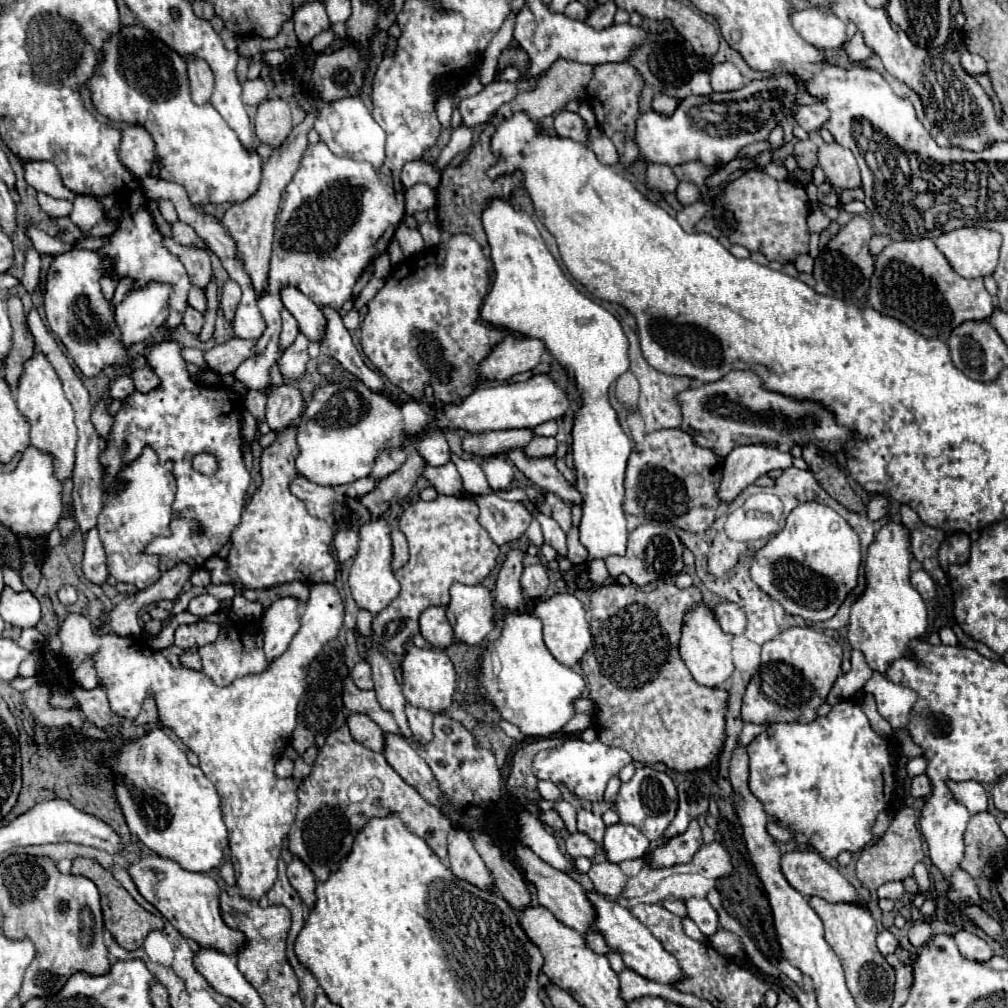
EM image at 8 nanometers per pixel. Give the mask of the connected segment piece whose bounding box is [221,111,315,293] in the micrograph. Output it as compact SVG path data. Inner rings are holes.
M315 111L307 113L305 119L297 127L293 127L289 137L279 147L273 149L271 157L263 165L263 179L261 179L257 193L251 195L247 201L233 203L221 219L221 223L227 227L229 235L235 239L235 243L239 247L241 259L245 263L247 273L251 275L251 281L253 281L253 287L257 293L263 293L265 285L267 285L267 271L269 271L269 257L271 257L271 243L273 243L273 225L275 225L273 221L277 217L281 193L289 185L289 181L293 179L295 171L299 169L301 157L309 145L307 133L313 129L313 123L315 123Z

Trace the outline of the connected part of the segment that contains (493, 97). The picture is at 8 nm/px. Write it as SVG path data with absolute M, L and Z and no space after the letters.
M493 81L489 83L481 93L461 99L461 115L463 115L463 125L465 127L477 127L481 123L487 123L489 117L507 101L511 101L517 95L515 89L517 83L503 83L503 81Z

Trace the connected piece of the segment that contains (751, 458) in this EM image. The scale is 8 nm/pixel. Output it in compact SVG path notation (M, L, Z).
M739 445L725 457L725 473L719 489L719 497L731 503L747 485L771 469L791 467L791 453L783 453L769 445Z

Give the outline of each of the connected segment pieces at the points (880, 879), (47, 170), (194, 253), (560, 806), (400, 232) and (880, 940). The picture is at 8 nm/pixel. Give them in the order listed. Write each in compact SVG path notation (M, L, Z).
M901 807L889 829L879 837L873 845L867 845L867 849L861 851L857 859L857 877L867 887L869 891L877 891L887 881L901 881L909 875L913 875L913 865L923 859L923 849L921 849L921 833L917 829L917 817L911 807Z
M37 161L37 163L25 163L25 179L29 185L33 185L37 191L51 195L55 199L75 199L75 193L69 191L63 181L59 179L59 171L49 161Z
M165 237L165 245L171 253L175 253L181 263L185 265L189 279L193 285L197 287L207 287L207 283L211 281L211 259L209 259L209 249L197 247L197 245L189 245L183 247L179 243L175 243L171 237Z
M541 801L541 809L543 809L543 811L549 811L549 807L551 807L551 809L555 809L555 811L559 811L559 815L563 817L563 821L565 821L565 825L567 825L567 831L569 831L569 833L575 833L575 831L577 831L577 825L575 825L577 811L575 811L575 807L573 807L571 803L567 803L567 801L559 801L559 803Z
M405 223L399 225L399 229L395 231L395 237L405 253L405 257L413 257L417 253L421 253L425 247L423 247L423 237L419 233L419 229L413 229L413 227L407 227Z
M881 931L877 935L877 947L881 951L881 955L889 955L889 953L895 953L897 949L897 937L891 933L891 931Z

